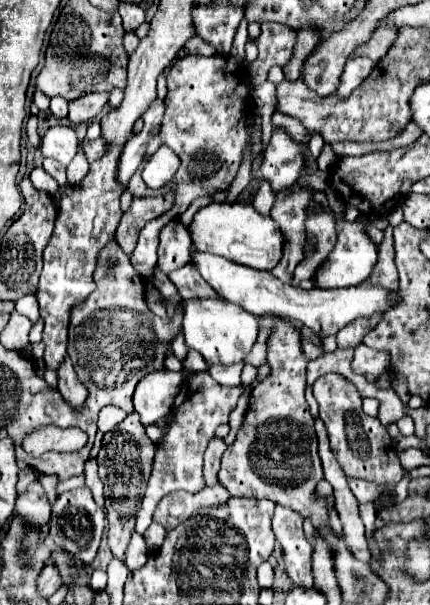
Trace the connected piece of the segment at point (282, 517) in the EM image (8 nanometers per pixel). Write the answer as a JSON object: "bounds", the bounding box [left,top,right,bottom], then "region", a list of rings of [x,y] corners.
{"bounds":[272,507,314,585],"region":[[[276,507],[272,517],[272,531],[284,547],[284,563],[294,585],[314,585],[312,577],[312,545],[304,537],[302,517],[292,509]]]}

